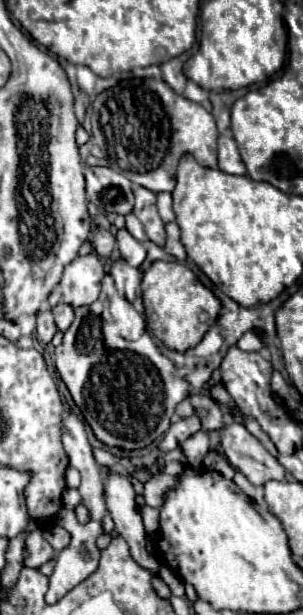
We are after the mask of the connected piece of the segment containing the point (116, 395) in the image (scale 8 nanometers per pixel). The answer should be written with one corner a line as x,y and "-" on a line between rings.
109,274
103,278
101,296
97,302
75,308
75,320
65,332
63,342
55,348
55,366
97,440
101,440
105,446
117,446
121,450
139,450
163,436
171,426
175,406
191,392
189,382
175,376
173,362
155,346
143,316
135,312
127,298
119,296

